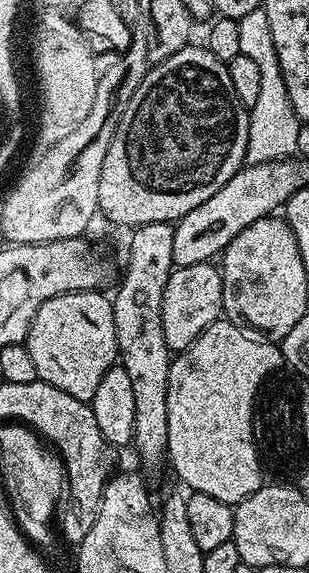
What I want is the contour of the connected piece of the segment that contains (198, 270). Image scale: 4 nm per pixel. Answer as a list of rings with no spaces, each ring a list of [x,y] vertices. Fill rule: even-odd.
[[[213,261],[188,264],[172,270],[163,294],[164,340],[170,351],[187,350],[203,330],[222,317],[222,271]]]

